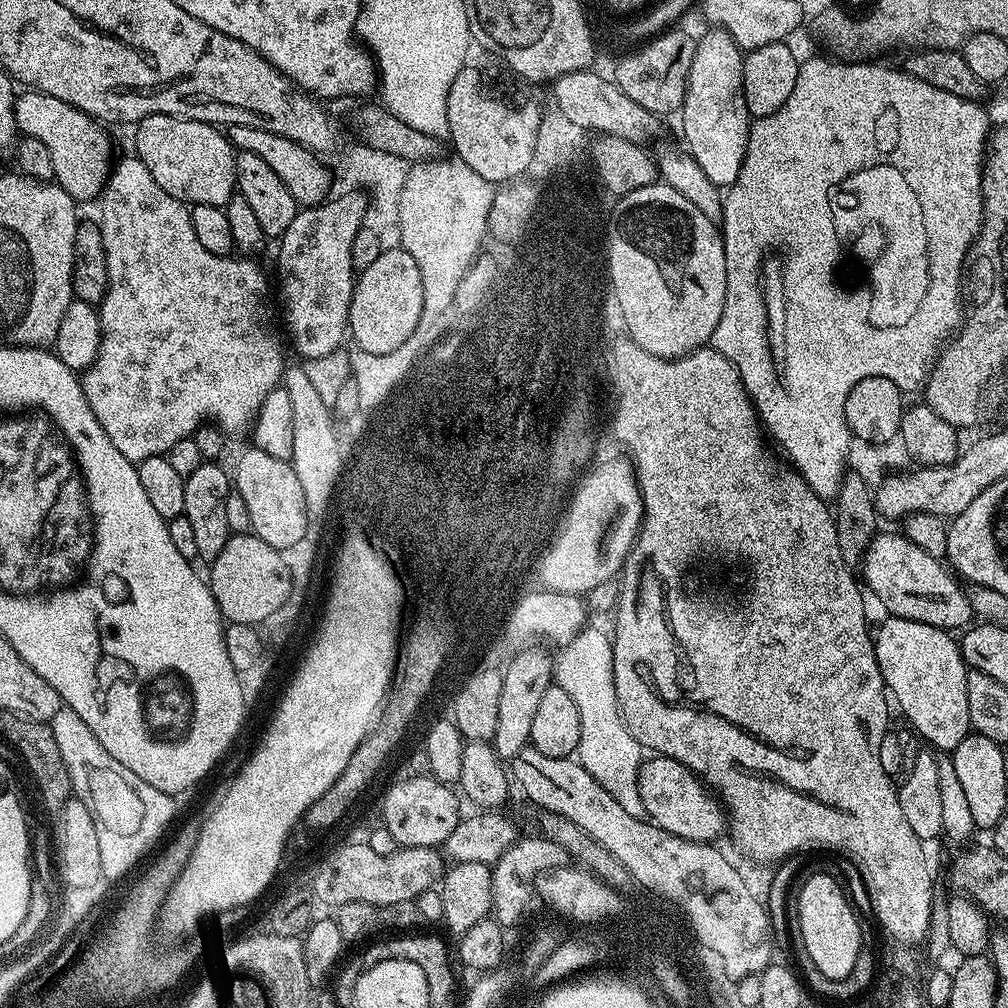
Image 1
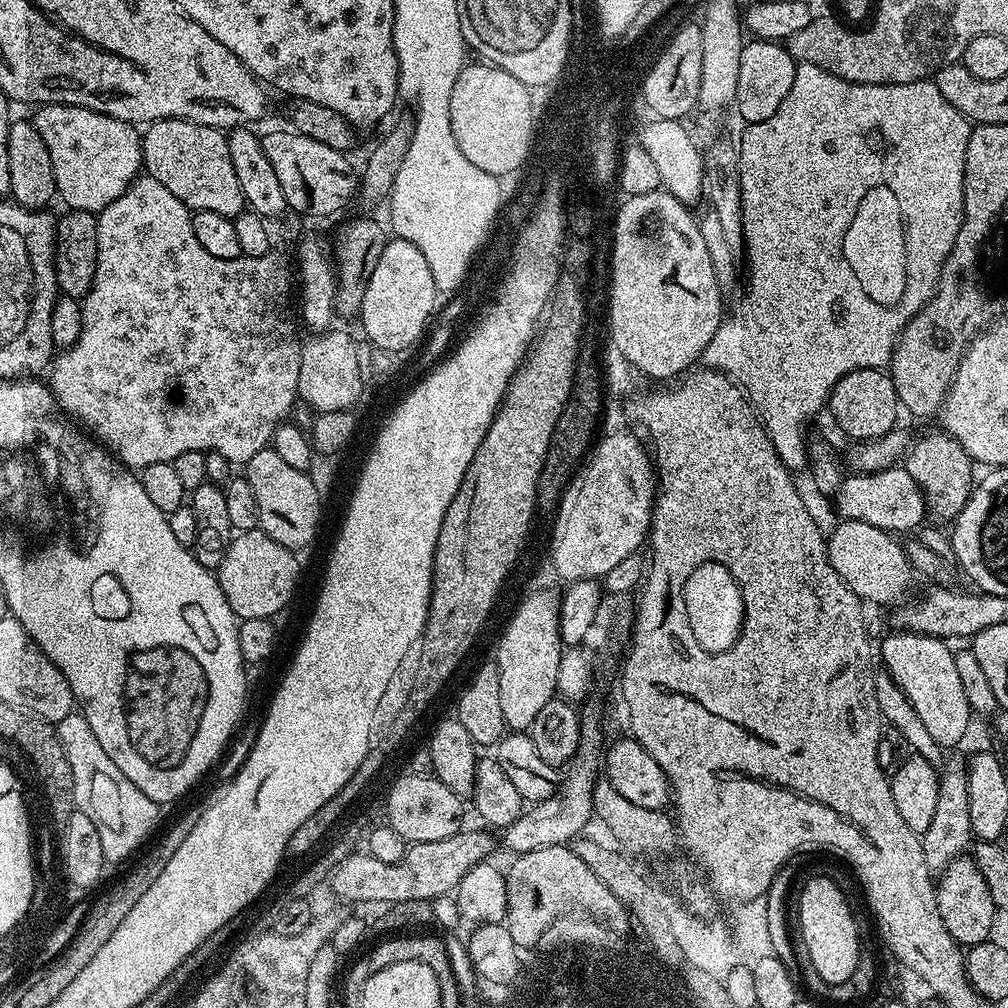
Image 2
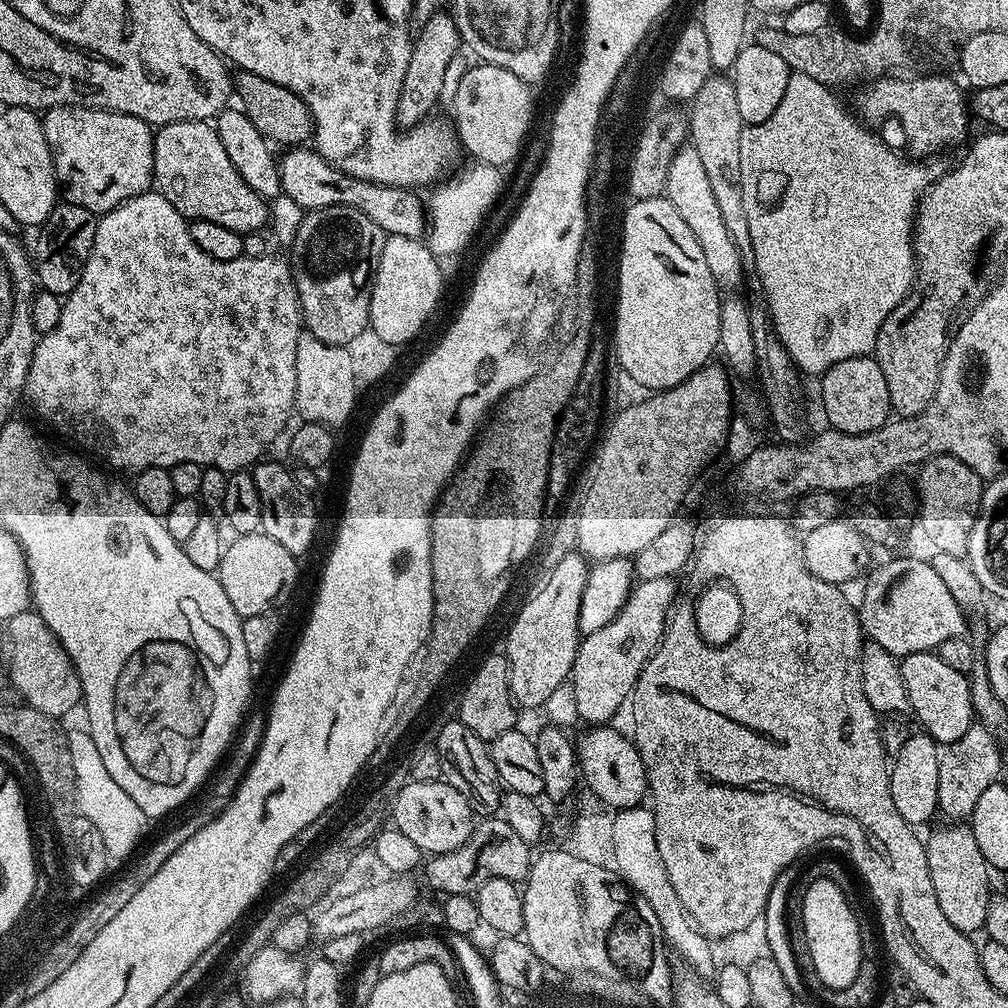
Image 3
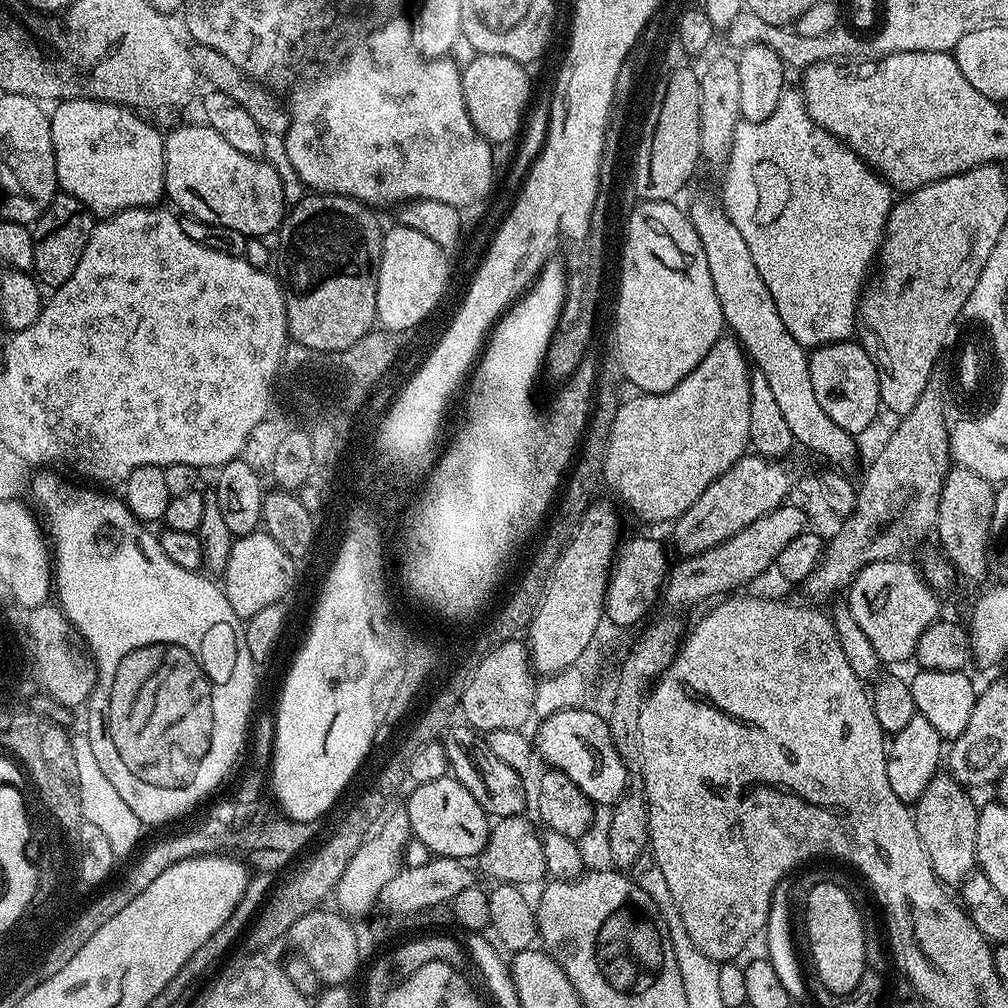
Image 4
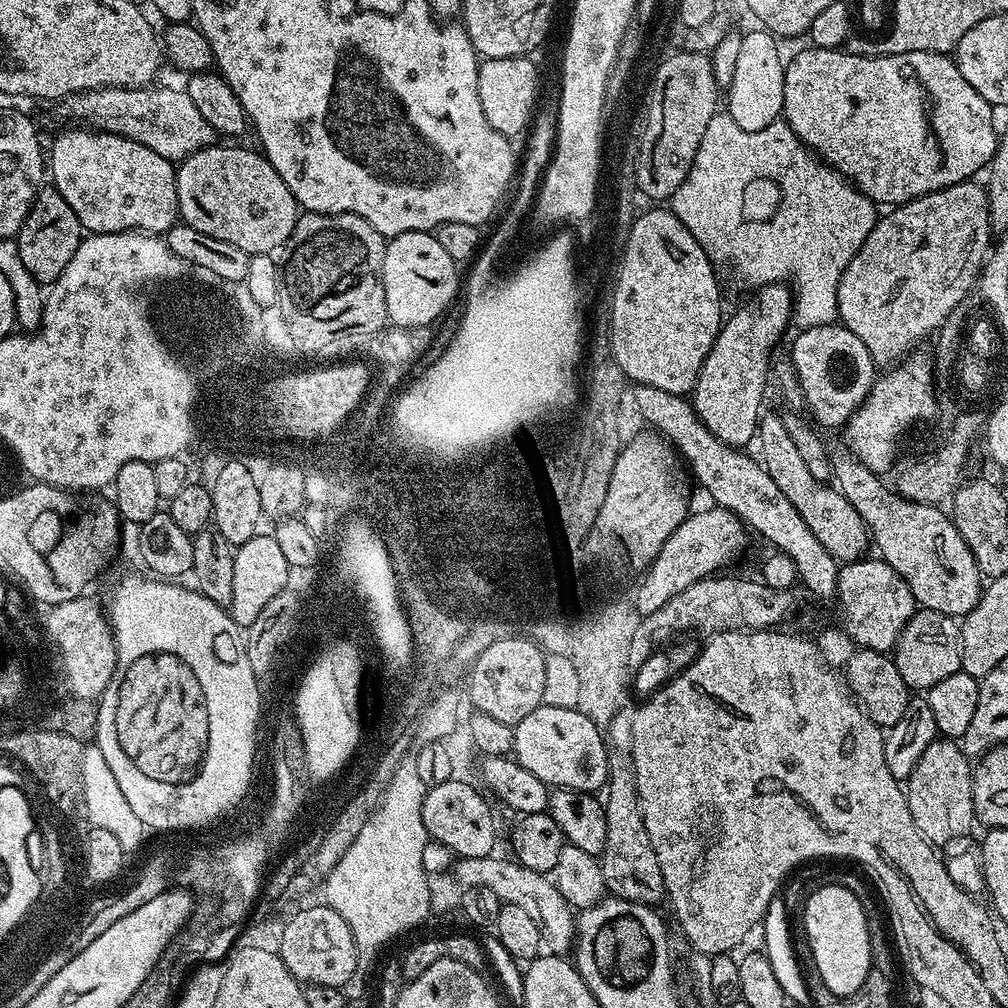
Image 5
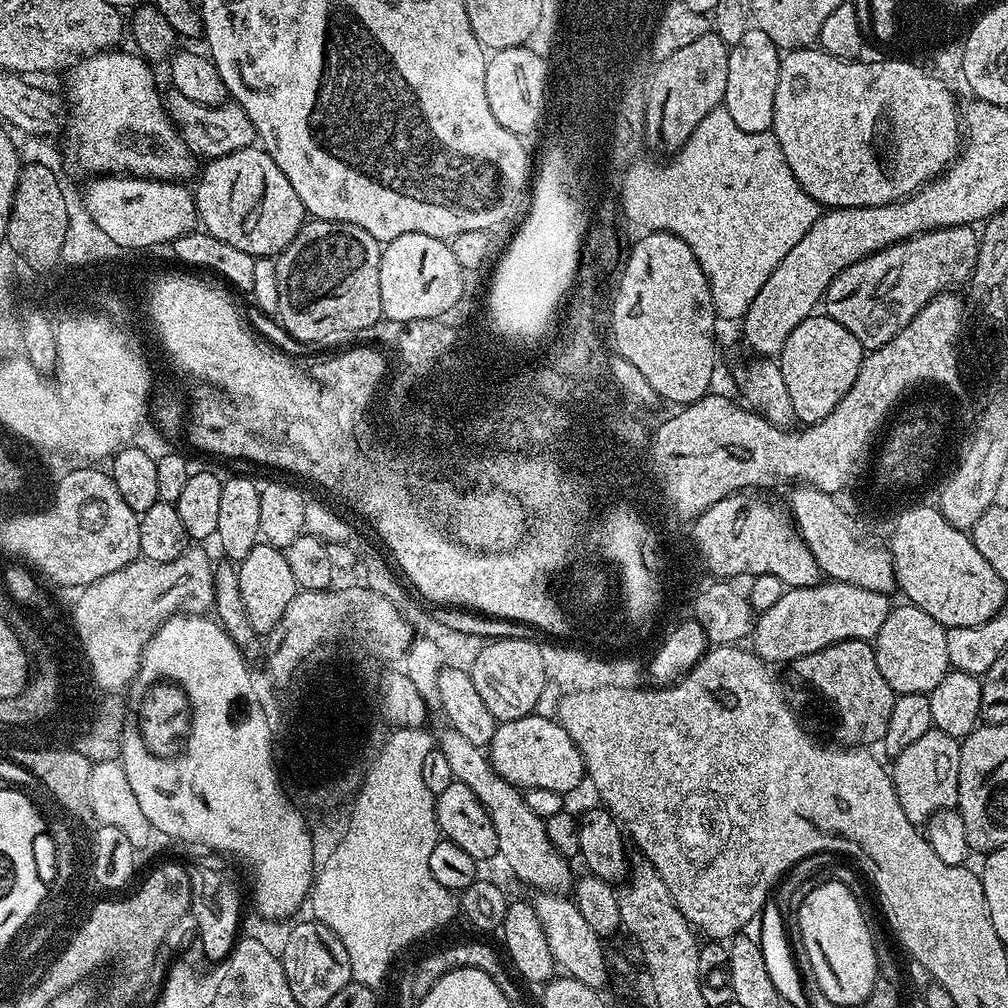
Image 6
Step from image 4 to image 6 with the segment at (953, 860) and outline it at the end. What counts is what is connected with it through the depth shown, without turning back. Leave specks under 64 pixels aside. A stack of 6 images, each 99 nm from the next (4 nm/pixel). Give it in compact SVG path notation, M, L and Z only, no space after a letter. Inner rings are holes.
M933 726L922 738L910 742L891 761L890 775L898 802L906 810L906 818L917 826L923 825L928 817L943 808L956 808L958 802L958 758L960 740Z

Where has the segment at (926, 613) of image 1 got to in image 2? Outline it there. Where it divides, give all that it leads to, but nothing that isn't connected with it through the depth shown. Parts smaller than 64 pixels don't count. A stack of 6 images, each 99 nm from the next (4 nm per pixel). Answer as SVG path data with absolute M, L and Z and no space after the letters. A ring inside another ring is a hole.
M846 520L837 525L834 535L827 537L828 557L838 574L848 582L850 590L854 590L854 594L869 605L899 605L914 577L914 569L904 553L903 543L895 535L886 534L878 526L870 526L866 522Z

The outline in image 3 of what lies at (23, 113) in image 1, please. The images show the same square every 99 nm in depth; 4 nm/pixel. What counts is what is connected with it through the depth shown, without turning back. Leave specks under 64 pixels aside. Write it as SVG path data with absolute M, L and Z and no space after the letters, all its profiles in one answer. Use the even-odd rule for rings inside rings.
M71 104L47 109L42 119L46 142L52 151L52 165L56 167L56 183L67 203L103 214L153 187L154 132L146 122L121 112L107 112L104 108L82 108Z

